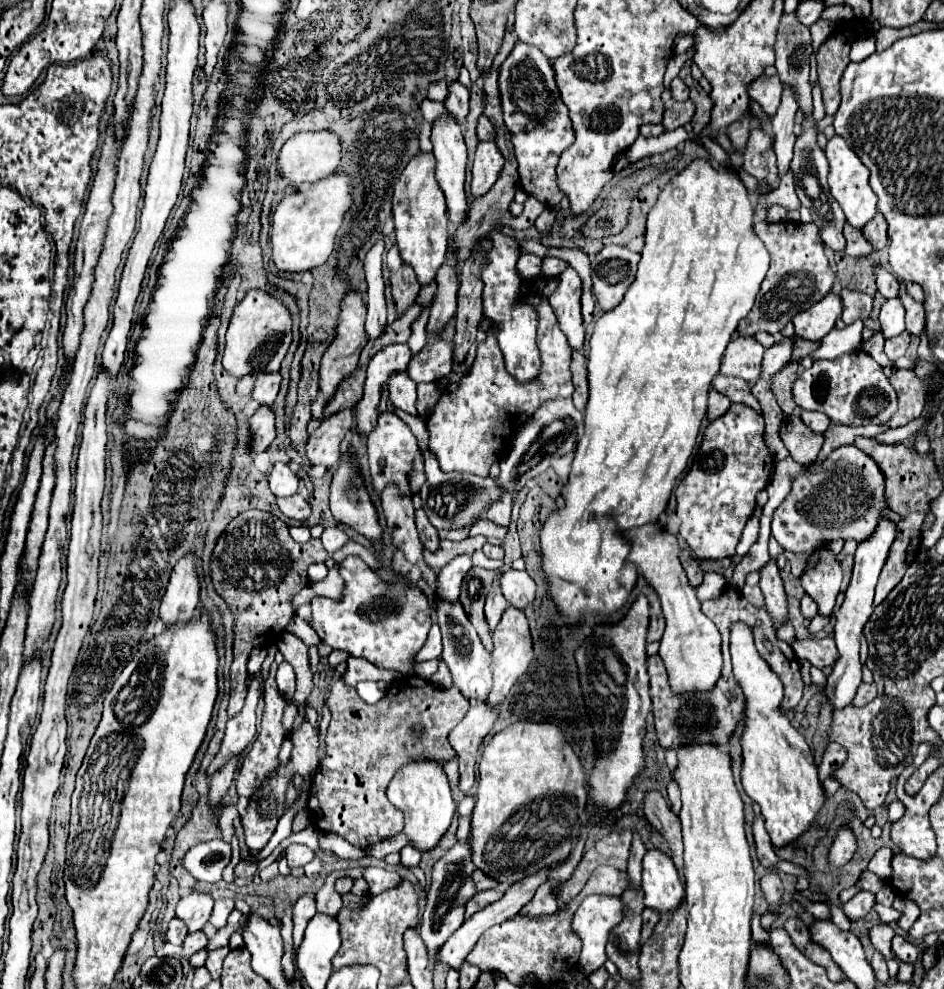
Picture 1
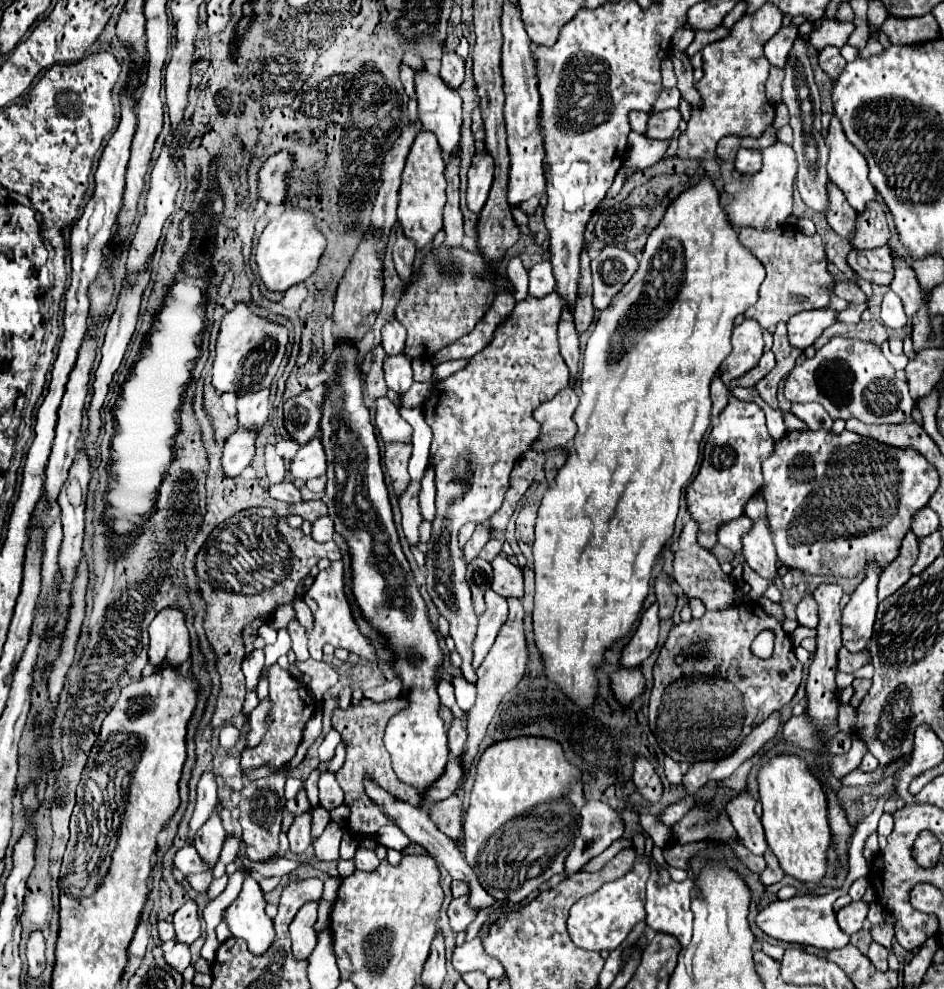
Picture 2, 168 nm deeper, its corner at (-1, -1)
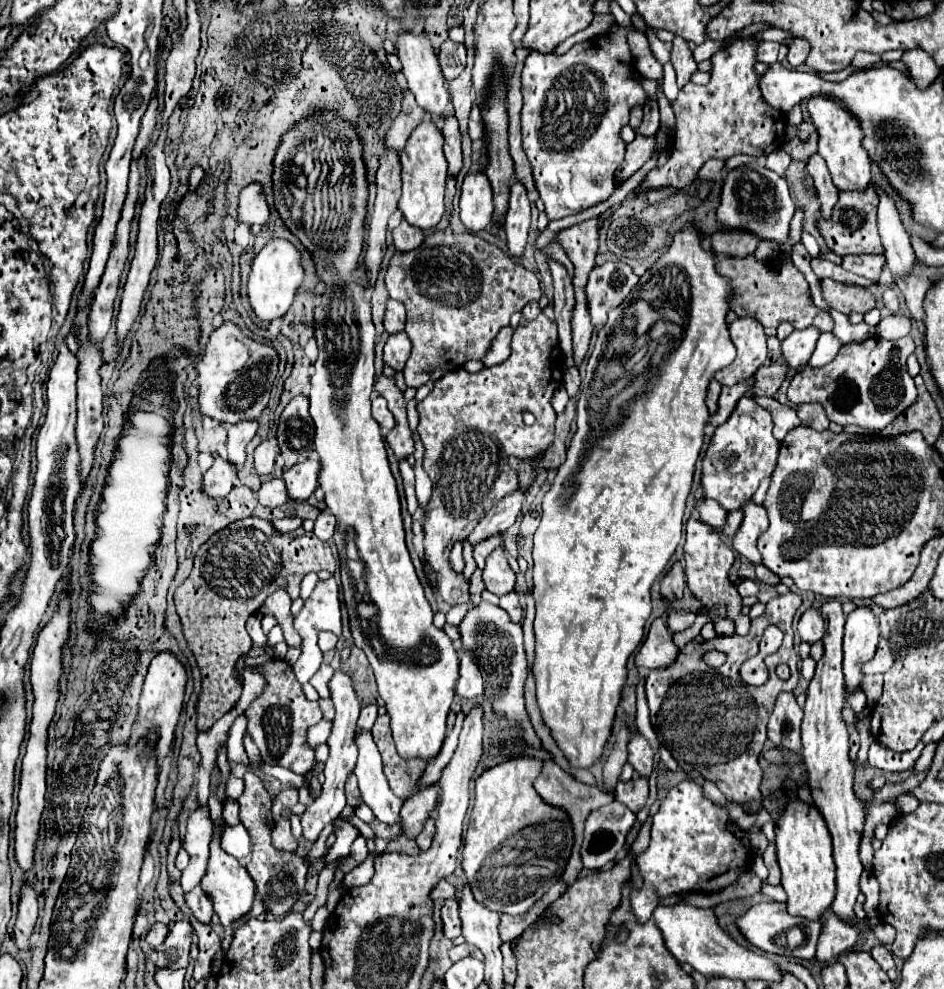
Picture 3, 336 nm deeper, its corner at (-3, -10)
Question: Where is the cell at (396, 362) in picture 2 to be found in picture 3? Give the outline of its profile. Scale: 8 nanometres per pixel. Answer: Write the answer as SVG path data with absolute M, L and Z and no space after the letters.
M406 332L390 336L384 346L384 364L394 368L396 372L400 372L400 370L404 370L408 356L410 356L410 340L408 340Z

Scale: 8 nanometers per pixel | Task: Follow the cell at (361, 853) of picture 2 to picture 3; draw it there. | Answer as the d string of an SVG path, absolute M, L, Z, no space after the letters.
M358 836L356 840L354 840L354 844L352 844L352 848L350 848L350 856L358 862L358 864L362 864L366 858L368 858L368 848L366 848L366 840L362 838L362 836Z

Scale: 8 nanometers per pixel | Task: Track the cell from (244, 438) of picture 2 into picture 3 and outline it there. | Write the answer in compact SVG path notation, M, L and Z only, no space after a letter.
M216 458L214 466L204 472L204 492L212 498L224 498L234 488L234 480L238 478L238 470L232 462L224 458Z

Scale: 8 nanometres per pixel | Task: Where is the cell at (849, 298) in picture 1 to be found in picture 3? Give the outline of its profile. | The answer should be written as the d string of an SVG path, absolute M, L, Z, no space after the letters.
M824 278L822 290L828 304L834 310L844 312L844 314L850 314L850 312L866 314L868 310L876 306L874 296L866 288L860 288L860 286L848 286L844 282L834 282L830 278Z

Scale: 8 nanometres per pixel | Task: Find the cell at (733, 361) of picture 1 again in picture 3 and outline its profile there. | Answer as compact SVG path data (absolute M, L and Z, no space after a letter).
M738 318L730 324L730 336L738 350L736 360L728 366L716 372L716 380L722 386L734 386L746 378L750 378L766 360L766 334L762 324L756 324L756 320Z

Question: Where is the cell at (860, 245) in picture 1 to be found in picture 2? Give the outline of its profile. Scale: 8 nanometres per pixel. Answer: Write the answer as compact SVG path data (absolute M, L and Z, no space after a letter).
M826 183L828 185L828 207L826 207L826 221L828 225L842 235L844 239L848 239L854 231L854 219L856 219L856 211L846 203L846 197L842 195L842 191L838 191L838 187L834 187L834 183Z

